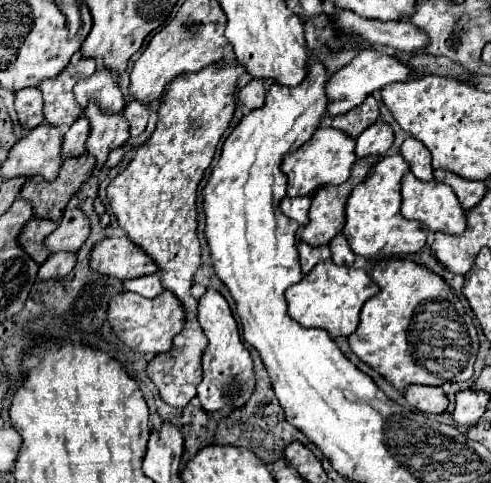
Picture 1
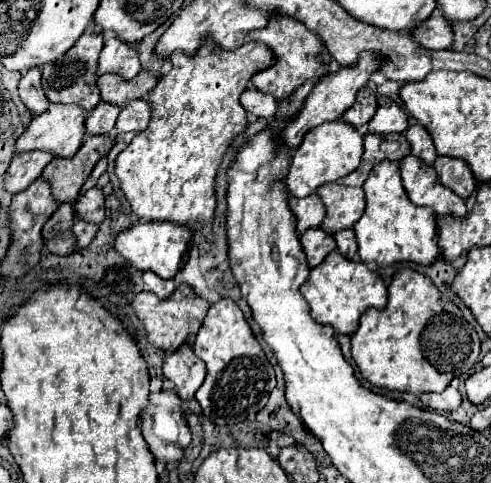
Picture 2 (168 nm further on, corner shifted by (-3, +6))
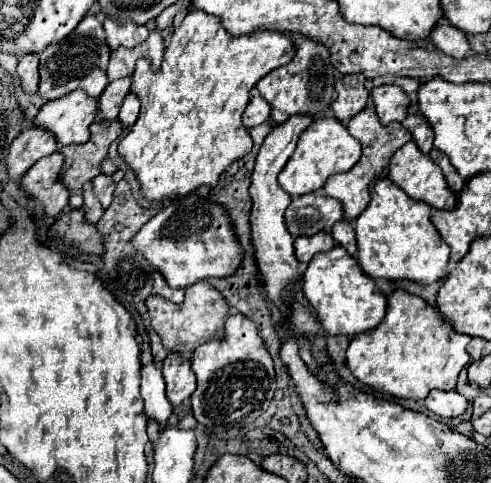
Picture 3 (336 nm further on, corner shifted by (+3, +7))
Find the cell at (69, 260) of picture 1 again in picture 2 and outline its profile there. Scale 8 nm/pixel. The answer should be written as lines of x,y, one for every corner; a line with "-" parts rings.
76,220
76,226
74,226
74,234
76,234
76,238
78,238
76,250
86,248
86,246
92,242
92,238
96,236
96,232
98,232
98,224
84,222
84,220

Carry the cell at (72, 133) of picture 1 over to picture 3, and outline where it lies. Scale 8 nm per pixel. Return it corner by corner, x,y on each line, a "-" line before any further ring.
130,77
108,83
104,93
98,97
98,113
102,119
116,119
124,97
130,93

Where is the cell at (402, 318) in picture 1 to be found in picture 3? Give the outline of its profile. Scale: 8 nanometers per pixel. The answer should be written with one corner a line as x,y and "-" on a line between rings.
398,287
388,295
388,309
382,323
350,341
346,363
360,383
370,385
380,393
412,401
428,395
424,399
428,411
440,417
456,417
466,411
468,401
458,391
450,389
454,389
462,367
470,363
470,355
466,351
470,339
470,335
458,333
450,327
436,307

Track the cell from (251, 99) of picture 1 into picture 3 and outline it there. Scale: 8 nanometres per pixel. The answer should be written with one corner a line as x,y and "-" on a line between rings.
258,95
252,97
246,111
244,111
244,115
242,115
244,127
256,127
256,125
260,125
268,119
270,119
270,105

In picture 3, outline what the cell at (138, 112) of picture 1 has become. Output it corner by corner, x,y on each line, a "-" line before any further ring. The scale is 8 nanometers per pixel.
128,93
124,103
122,103
122,109
118,113
118,121
124,125
124,127
132,127
134,121
138,119
138,113
140,113
140,101
134,93

